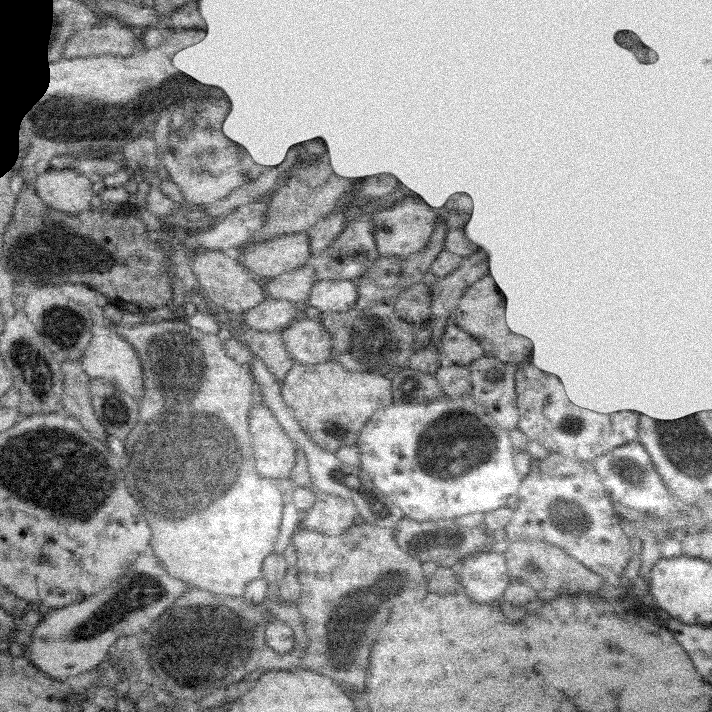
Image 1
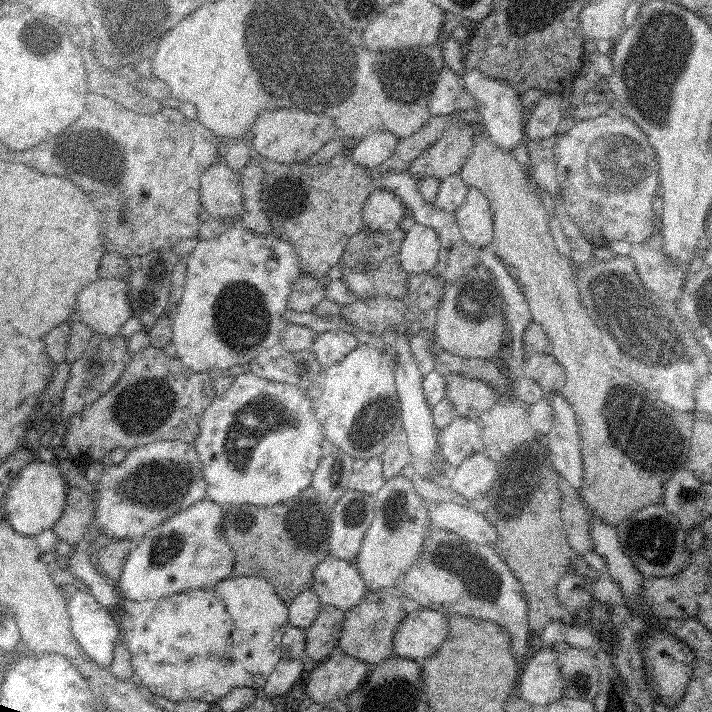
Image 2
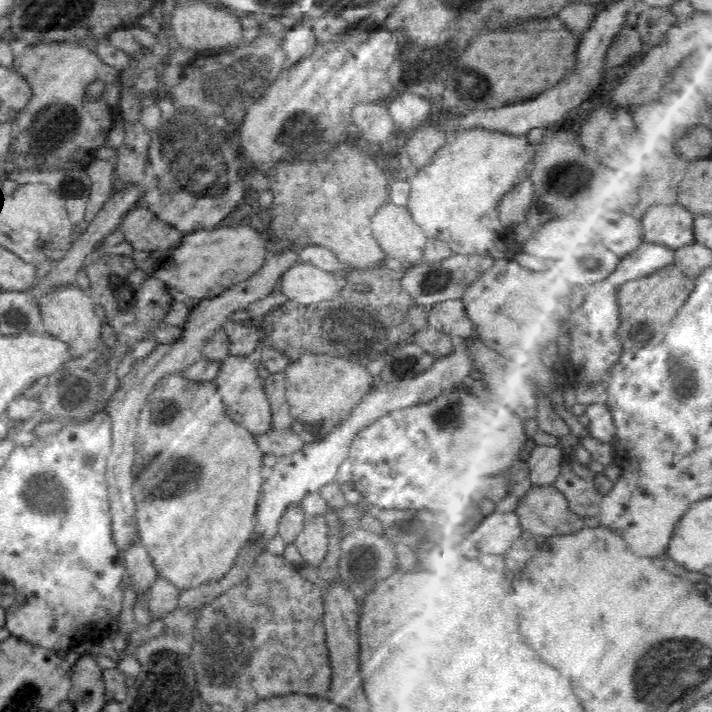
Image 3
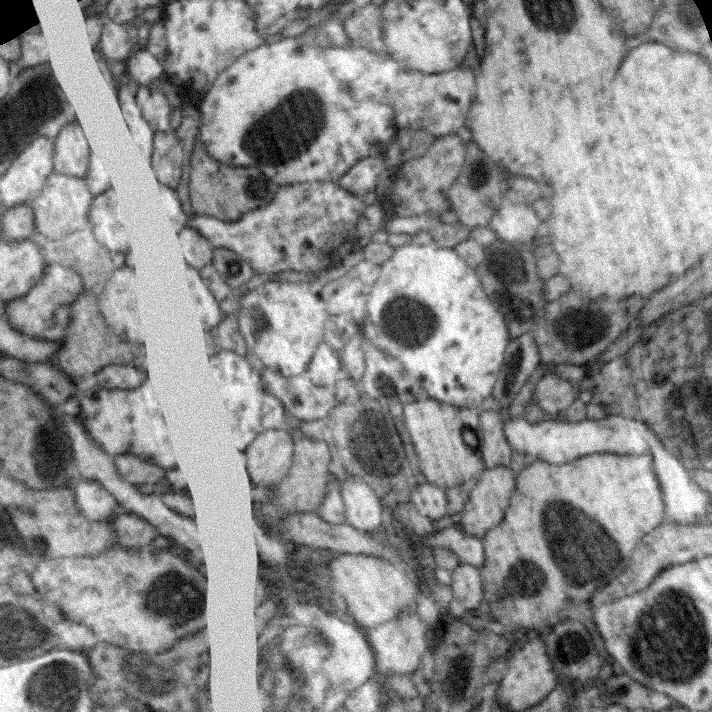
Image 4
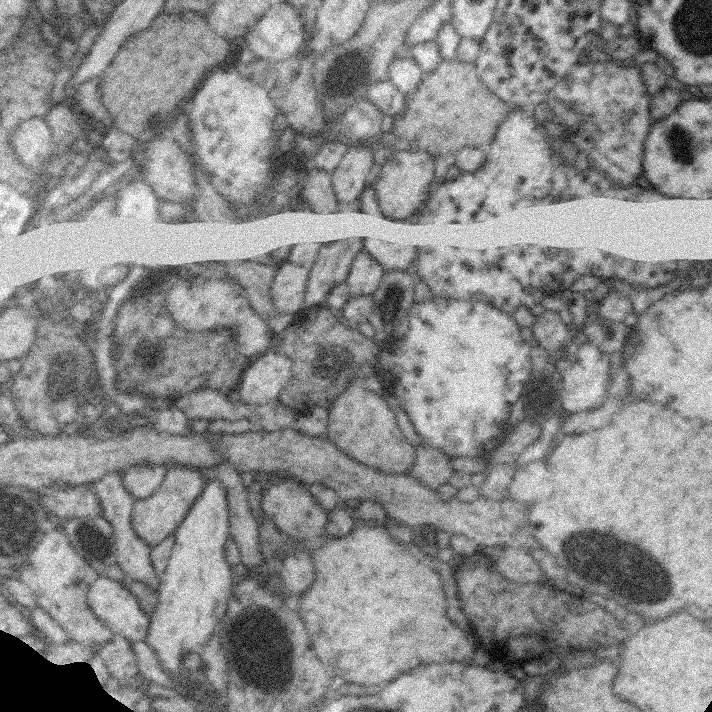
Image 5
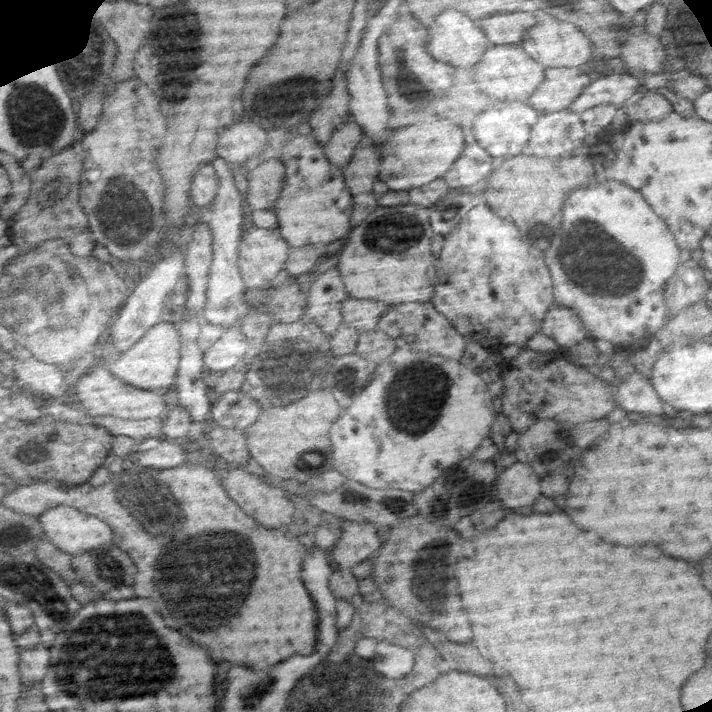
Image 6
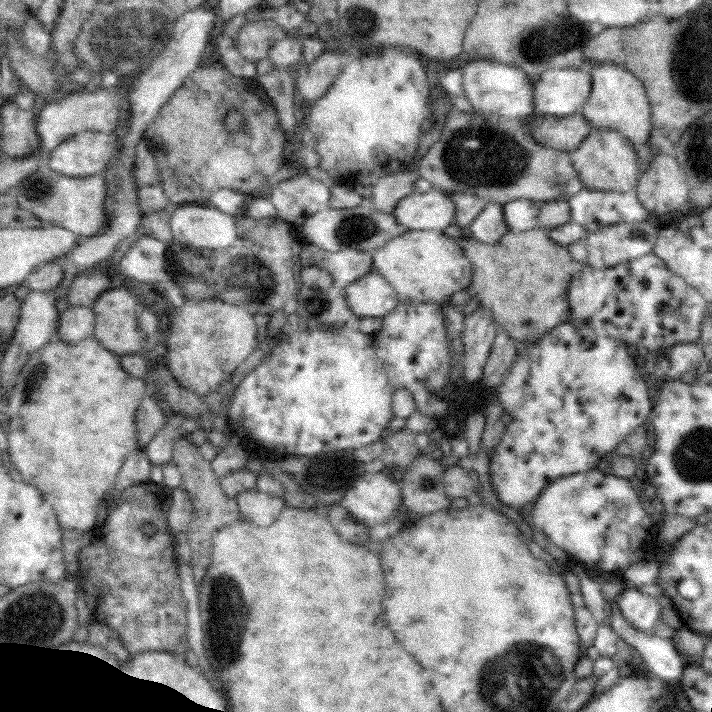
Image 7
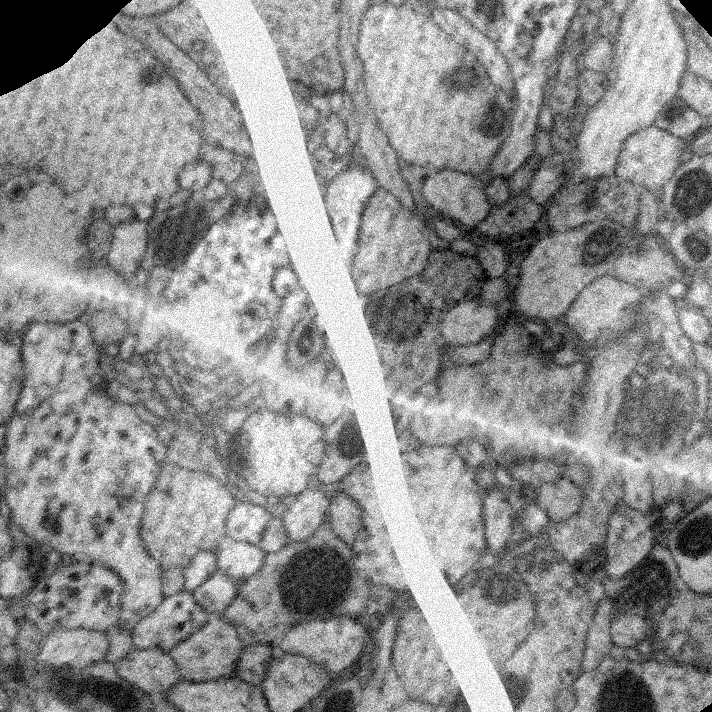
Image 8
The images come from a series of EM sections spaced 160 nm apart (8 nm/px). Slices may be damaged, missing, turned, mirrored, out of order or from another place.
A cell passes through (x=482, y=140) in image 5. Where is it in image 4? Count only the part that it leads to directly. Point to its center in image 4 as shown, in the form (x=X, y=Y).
(x=223, y=192)

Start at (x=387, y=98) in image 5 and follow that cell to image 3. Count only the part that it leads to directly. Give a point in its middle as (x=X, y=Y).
(x=583, y=265)

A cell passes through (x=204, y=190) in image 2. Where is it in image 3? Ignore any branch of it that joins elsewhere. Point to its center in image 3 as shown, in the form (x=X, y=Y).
(x=313, y=541)

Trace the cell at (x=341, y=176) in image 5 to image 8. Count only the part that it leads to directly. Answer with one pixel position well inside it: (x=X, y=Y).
(x=306, y=510)

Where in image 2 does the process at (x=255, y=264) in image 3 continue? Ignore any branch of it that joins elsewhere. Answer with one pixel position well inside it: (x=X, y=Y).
(x=475, y=222)

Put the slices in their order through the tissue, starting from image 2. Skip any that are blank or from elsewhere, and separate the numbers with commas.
2, 1, 6, 4, 3, 8, 7, 5

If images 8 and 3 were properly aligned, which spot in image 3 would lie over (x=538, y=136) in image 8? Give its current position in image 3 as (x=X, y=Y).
(x=131, y=387)

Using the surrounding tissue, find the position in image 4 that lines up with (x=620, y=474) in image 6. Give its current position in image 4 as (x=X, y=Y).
(x=521, y=119)

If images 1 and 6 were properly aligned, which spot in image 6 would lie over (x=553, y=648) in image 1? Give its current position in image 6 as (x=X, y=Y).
(x=616, y=506)

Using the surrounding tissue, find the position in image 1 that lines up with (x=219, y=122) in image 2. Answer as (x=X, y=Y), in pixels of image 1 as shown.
(x=278, y=520)

